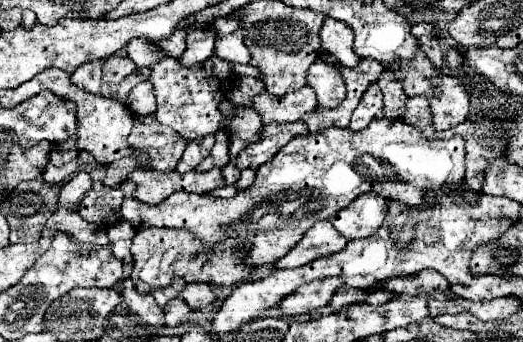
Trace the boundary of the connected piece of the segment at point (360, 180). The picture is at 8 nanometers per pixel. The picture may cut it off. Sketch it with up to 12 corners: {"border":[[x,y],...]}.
{"border":[[379,111],[359,133],[291,139],[231,199],[125,193],[137,231],[171,227],[271,265],[363,191],[475,205],[461,135]]}

